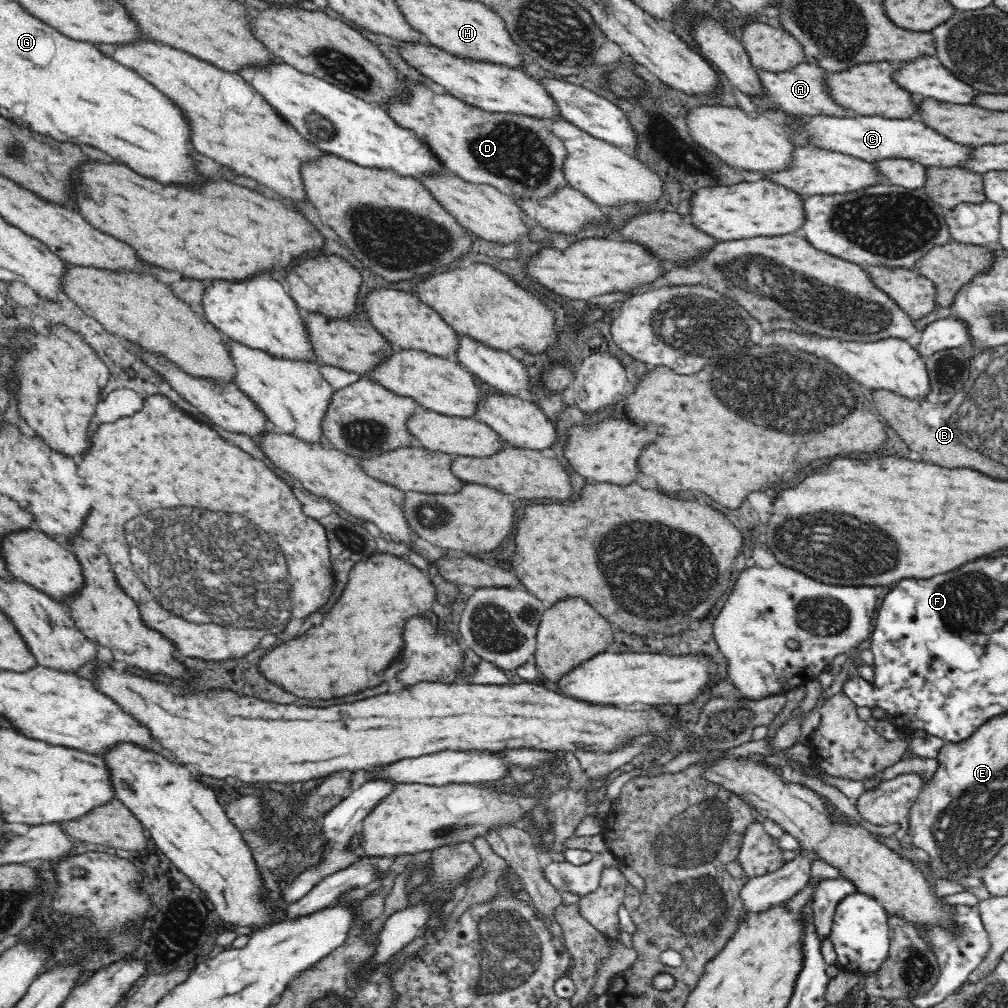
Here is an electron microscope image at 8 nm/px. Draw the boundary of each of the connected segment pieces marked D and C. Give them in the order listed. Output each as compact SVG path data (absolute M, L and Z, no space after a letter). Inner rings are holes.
M408 81L409 97L405 101L390 103L387 112L402 128L413 130L450 173L472 184L490 185L514 200L551 197L559 188L570 187L564 176L567 150L560 138L551 131L551 124L547 120L486 112L448 92L438 93L426 85Z
M830 116L801 117L809 122L801 135L789 132L796 146L816 146L861 158L868 162L878 162L887 158L901 158L916 161L927 167L963 167L973 155L973 147L954 142L936 132L918 119L894 119L876 116L856 118L831 118ZM811 136L811 141L806 140Z

